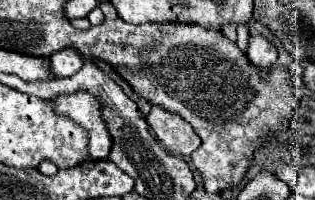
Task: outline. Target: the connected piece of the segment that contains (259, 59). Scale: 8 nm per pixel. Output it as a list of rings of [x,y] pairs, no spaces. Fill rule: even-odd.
[[[252,36],[250,38],[250,44],[248,44],[248,60],[258,66],[258,68],[272,68],[278,54],[276,54],[276,48],[262,36]]]

